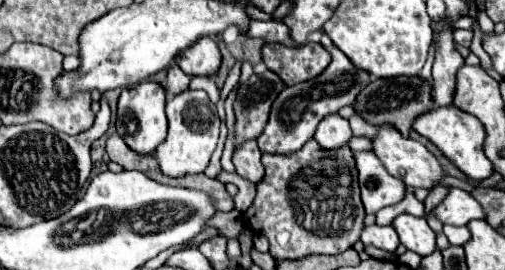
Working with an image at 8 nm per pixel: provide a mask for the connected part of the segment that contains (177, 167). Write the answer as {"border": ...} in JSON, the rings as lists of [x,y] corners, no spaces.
{"border":[[[185,90],[167,100],[169,134],[163,144],[157,146],[155,158],[167,176],[185,176],[203,172],[219,140],[221,120],[217,116],[215,104],[209,100],[205,90]]]}

